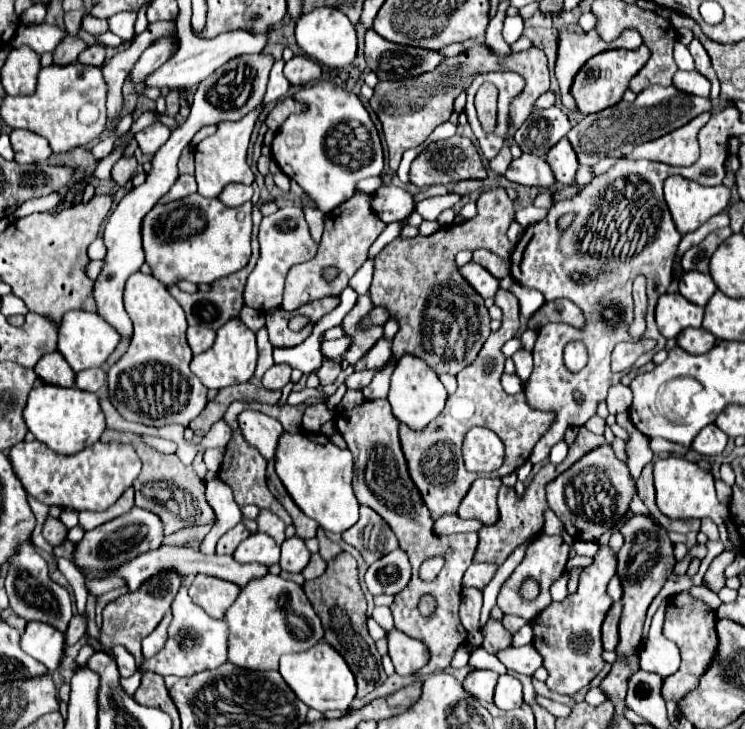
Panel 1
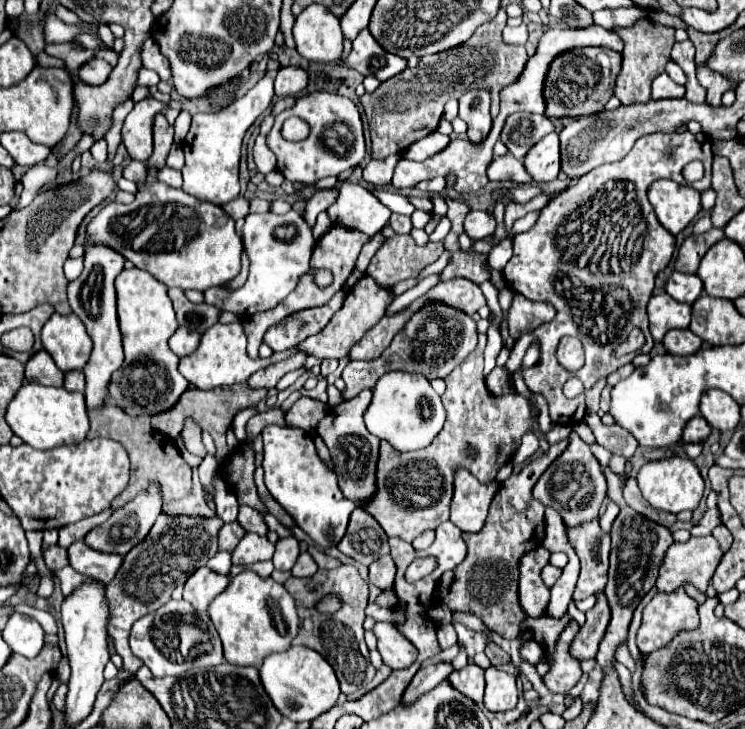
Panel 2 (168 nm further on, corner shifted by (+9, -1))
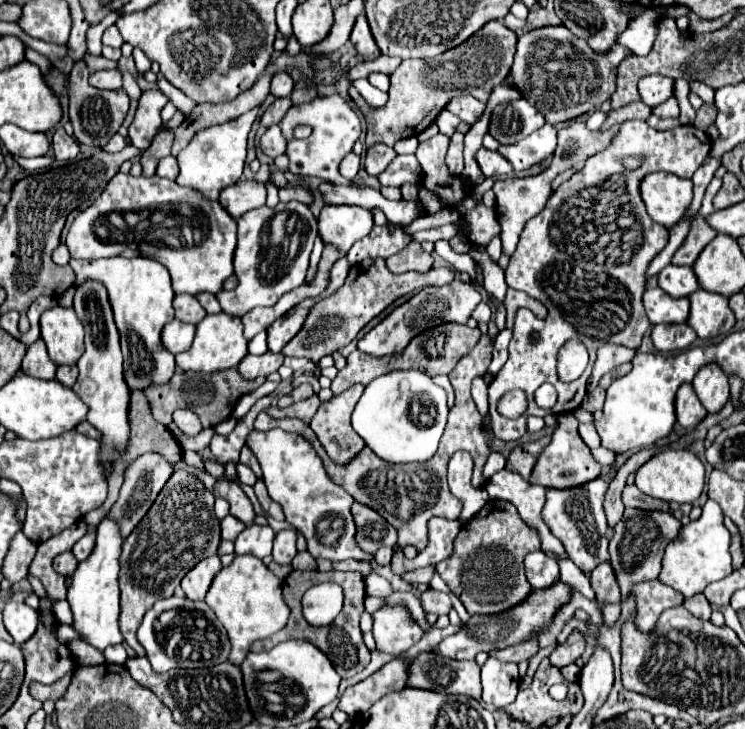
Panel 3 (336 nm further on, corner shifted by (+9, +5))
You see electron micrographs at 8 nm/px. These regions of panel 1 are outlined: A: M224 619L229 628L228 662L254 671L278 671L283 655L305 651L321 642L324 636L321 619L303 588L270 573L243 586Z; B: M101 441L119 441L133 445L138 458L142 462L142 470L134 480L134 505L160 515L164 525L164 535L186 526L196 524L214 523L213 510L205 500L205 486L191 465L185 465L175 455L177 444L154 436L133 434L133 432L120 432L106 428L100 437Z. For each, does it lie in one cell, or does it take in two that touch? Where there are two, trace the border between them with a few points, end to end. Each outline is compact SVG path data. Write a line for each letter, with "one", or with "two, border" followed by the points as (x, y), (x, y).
A: one
B: two, border (141, 435), (148, 445), (158, 451), (163, 453), (172, 452), (174, 454)

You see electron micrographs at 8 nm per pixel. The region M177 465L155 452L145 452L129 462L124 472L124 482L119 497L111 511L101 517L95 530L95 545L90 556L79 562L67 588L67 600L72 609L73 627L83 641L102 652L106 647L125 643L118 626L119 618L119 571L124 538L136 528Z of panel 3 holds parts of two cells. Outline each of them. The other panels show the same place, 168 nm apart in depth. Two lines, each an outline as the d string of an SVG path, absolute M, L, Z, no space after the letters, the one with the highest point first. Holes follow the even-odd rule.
M145 452L134 459L134 461L129 462L124 472L124 482L121 485L119 497L109 512L119 522L124 538L128 537L128 534L144 518L144 515L146 515L154 500L156 500L158 493L164 488L176 467L177 465L172 464L165 457L155 452Z
M107 513L101 517L95 530L95 545L90 556L79 562L67 588L67 600L72 609L73 627L83 641L102 652L106 647L125 643L118 626L119 618L119 571L124 537L119 522Z

